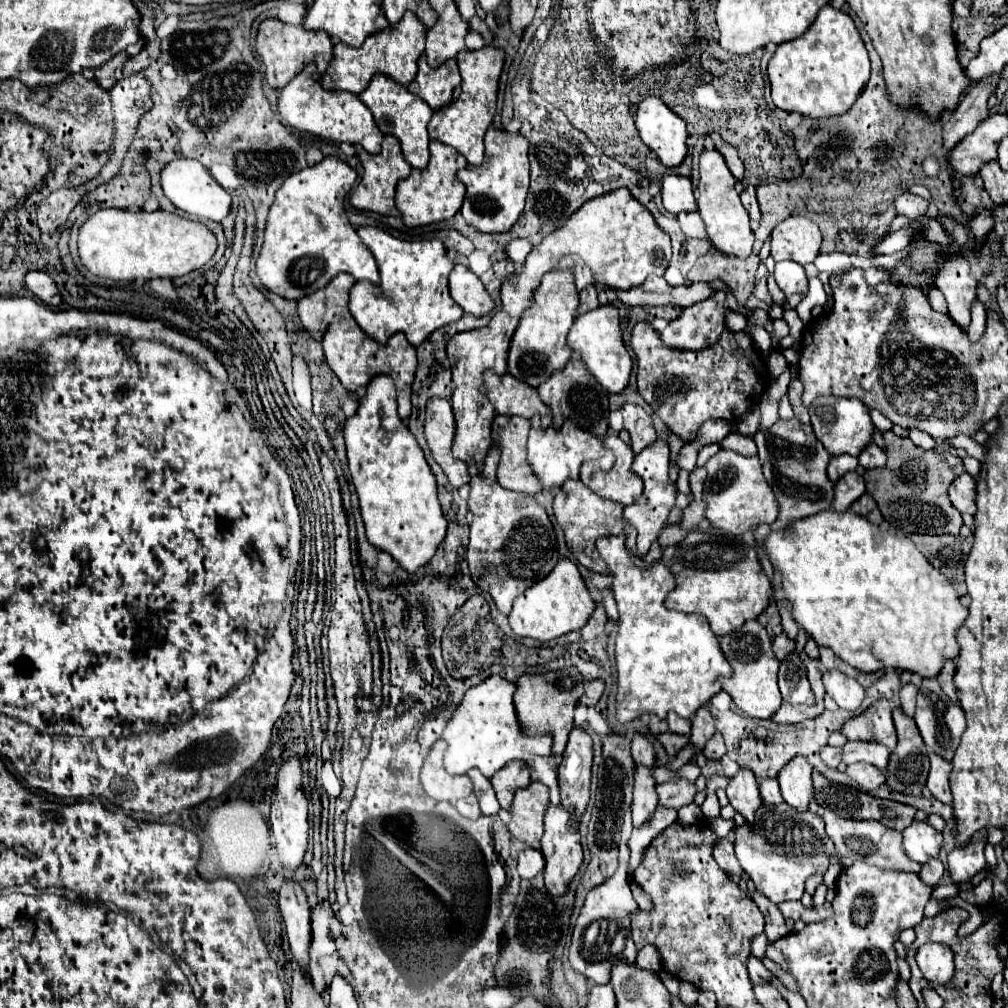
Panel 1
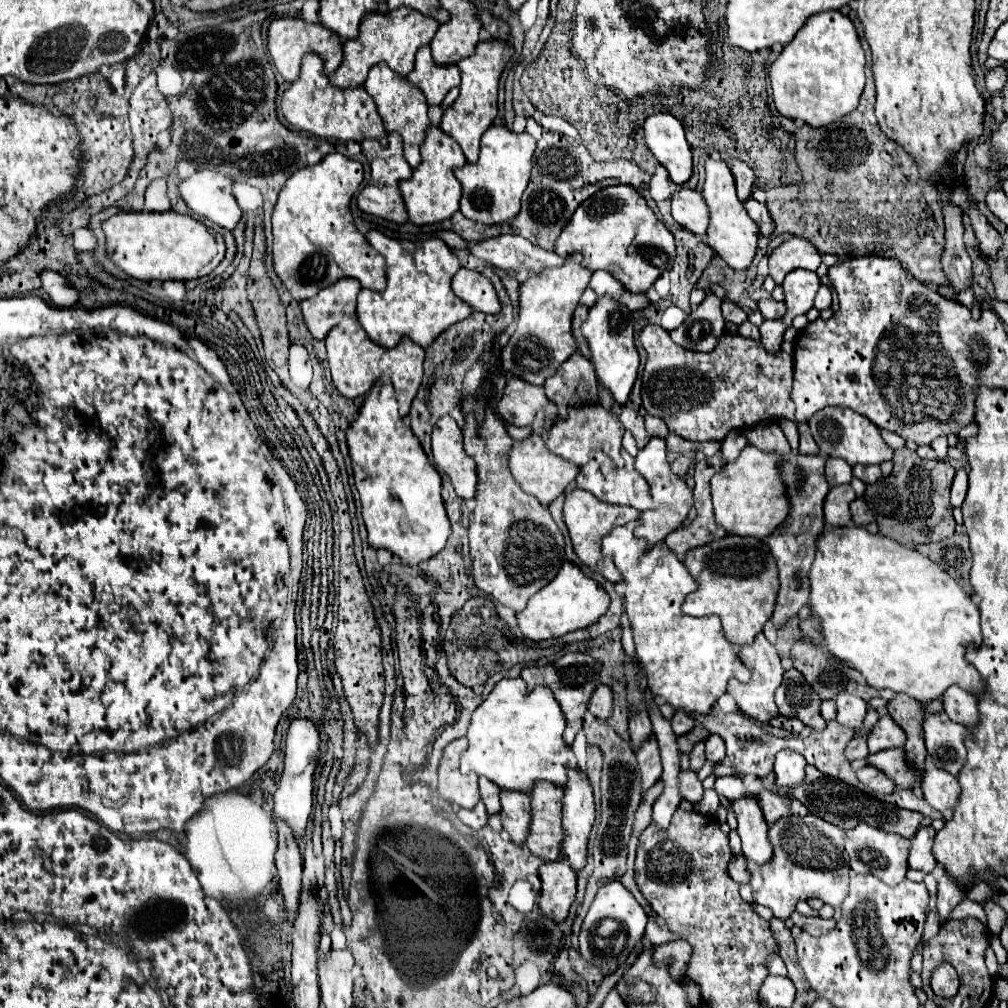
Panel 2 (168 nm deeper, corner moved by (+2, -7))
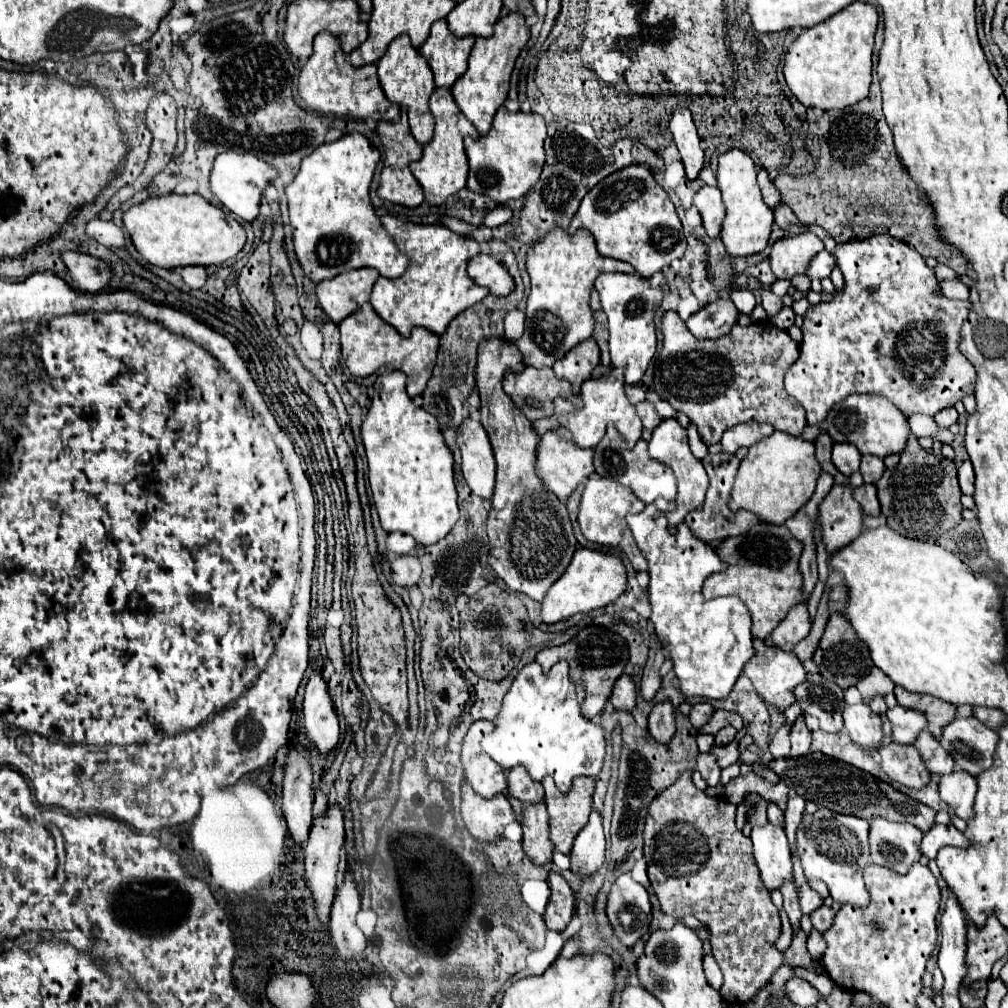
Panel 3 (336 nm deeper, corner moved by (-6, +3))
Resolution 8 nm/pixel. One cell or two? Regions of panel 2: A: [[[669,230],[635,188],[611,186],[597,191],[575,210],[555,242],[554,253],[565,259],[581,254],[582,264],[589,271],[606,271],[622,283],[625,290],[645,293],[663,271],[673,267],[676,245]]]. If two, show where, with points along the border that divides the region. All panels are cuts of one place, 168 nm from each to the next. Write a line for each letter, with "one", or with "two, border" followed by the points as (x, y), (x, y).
A: one

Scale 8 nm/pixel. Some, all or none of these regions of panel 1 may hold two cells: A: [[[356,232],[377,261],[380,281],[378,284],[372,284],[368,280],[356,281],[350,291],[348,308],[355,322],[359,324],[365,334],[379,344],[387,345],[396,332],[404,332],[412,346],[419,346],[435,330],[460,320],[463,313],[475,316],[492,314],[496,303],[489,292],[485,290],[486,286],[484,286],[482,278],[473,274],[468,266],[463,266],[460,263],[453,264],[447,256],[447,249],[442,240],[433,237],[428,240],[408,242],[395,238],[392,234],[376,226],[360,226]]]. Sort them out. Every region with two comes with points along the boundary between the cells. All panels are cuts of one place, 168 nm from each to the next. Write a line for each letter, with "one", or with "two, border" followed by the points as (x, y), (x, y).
A: two, border (454, 264), (447, 276), (447, 286), (450, 297), (464, 312)

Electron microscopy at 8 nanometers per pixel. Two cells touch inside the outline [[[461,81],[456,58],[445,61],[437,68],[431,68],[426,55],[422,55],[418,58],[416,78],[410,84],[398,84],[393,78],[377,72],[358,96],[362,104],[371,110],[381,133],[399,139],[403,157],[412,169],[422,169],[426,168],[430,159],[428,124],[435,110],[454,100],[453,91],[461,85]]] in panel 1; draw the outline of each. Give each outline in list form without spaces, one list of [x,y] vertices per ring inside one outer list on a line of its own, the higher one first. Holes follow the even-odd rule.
[[[422,55],[418,58],[416,78],[408,84],[408,89],[419,95],[435,111],[454,100],[453,91],[461,85],[461,81],[456,58],[431,68],[426,55]]]
[[[381,72],[374,74],[367,88],[364,88],[358,96],[362,104],[371,110],[381,133],[399,139],[403,157],[409,162],[412,169],[426,168],[430,159],[428,124],[434,114],[429,104],[425,103],[425,100],[419,95],[412,93],[408,85],[398,84],[393,78]]]

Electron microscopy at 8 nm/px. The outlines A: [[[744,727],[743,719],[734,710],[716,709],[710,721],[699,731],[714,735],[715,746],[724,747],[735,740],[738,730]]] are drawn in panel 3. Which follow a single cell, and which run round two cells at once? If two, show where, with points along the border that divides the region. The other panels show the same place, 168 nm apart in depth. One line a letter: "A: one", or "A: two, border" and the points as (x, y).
A: two, border (738, 729), (731, 724), (727, 724), (714, 736)

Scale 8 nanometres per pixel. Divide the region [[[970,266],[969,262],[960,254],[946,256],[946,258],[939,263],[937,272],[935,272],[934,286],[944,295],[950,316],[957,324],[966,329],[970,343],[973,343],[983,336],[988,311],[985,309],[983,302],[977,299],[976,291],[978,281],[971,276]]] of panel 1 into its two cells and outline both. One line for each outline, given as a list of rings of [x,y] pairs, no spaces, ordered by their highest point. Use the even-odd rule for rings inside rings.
[[[960,254],[948,255],[939,263],[934,277],[934,286],[944,295],[950,316],[964,329],[968,328],[971,323],[970,308],[972,302],[977,299],[978,281],[971,276],[970,266],[969,262]]]
[[[975,299],[971,304],[971,323],[966,328],[970,343],[979,340],[983,336],[987,322],[987,310],[981,300]]]

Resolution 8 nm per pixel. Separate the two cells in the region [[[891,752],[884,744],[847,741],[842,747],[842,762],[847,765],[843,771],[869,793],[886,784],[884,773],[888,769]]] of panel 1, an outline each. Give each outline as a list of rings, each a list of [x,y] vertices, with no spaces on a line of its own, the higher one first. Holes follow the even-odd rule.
[[[847,741],[842,747],[842,762],[846,765],[865,762],[886,773],[892,750],[876,742]]]
[[[865,762],[849,764],[843,771],[845,771],[852,780],[857,780],[857,782],[861,784],[861,788],[867,790],[868,793],[886,784],[884,772]]]

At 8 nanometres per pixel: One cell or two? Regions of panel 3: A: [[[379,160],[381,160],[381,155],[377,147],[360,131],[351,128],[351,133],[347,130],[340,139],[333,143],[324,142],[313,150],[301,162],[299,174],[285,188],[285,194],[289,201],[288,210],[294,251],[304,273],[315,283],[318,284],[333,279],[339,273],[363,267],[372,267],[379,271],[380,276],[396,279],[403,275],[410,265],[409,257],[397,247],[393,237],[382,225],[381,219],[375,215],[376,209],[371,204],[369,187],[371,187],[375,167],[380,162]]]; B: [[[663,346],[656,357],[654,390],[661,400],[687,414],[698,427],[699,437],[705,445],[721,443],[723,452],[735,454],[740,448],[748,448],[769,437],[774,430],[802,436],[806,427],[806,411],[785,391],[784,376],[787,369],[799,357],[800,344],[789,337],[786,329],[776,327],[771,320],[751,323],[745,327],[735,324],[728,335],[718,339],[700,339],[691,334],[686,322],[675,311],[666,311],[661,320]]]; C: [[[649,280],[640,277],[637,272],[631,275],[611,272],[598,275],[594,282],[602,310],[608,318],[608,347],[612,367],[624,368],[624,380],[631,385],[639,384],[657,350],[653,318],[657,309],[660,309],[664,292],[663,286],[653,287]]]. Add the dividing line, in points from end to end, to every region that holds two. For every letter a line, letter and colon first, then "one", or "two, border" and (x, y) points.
A: one
B: two, border (774, 429), (766, 422), (751, 420), (731, 426), (721, 436), (721, 442)
C: one

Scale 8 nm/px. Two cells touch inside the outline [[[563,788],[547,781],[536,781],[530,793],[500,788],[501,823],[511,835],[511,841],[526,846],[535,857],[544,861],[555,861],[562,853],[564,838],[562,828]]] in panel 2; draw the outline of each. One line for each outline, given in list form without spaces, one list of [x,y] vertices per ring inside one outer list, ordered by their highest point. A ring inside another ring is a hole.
[[[536,781],[530,791],[531,823],[524,846],[535,857],[555,861],[562,853],[563,788],[547,781]]]
[[[500,788],[501,823],[511,835],[511,841],[522,846],[531,823],[531,798],[525,791]]]

